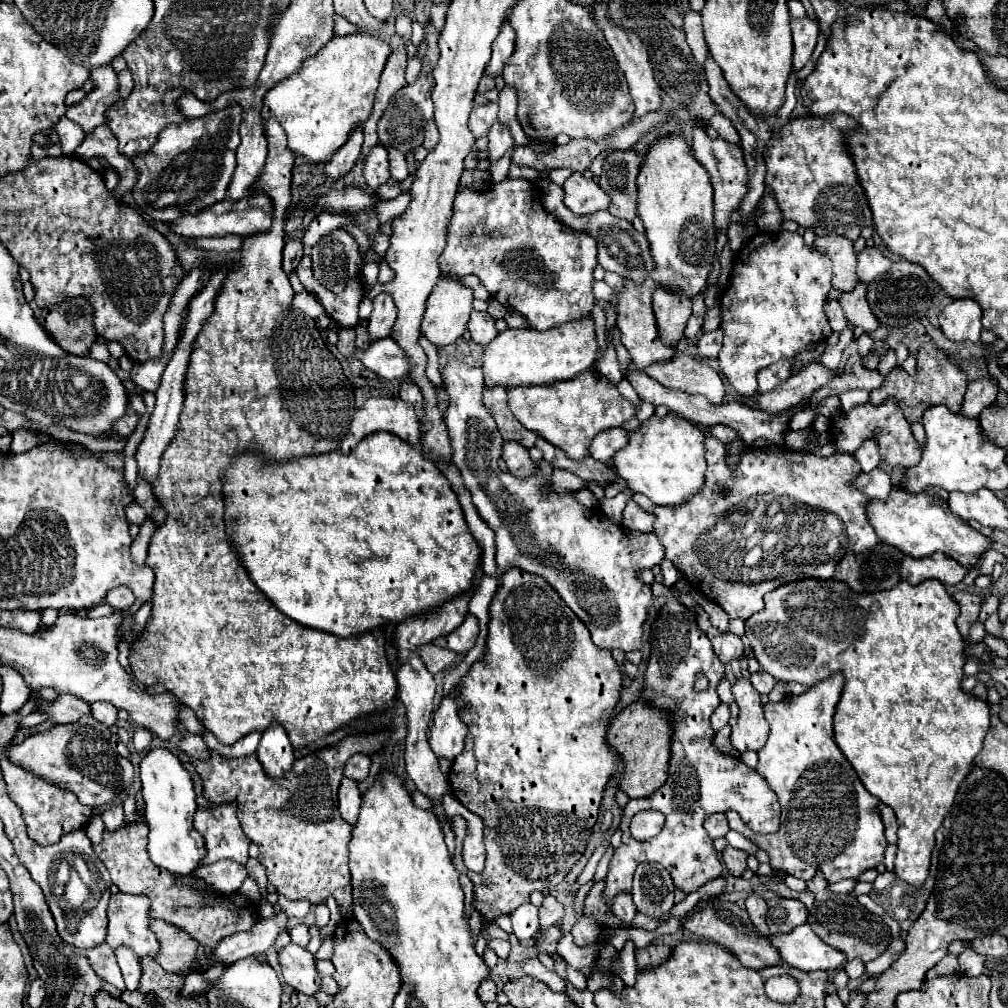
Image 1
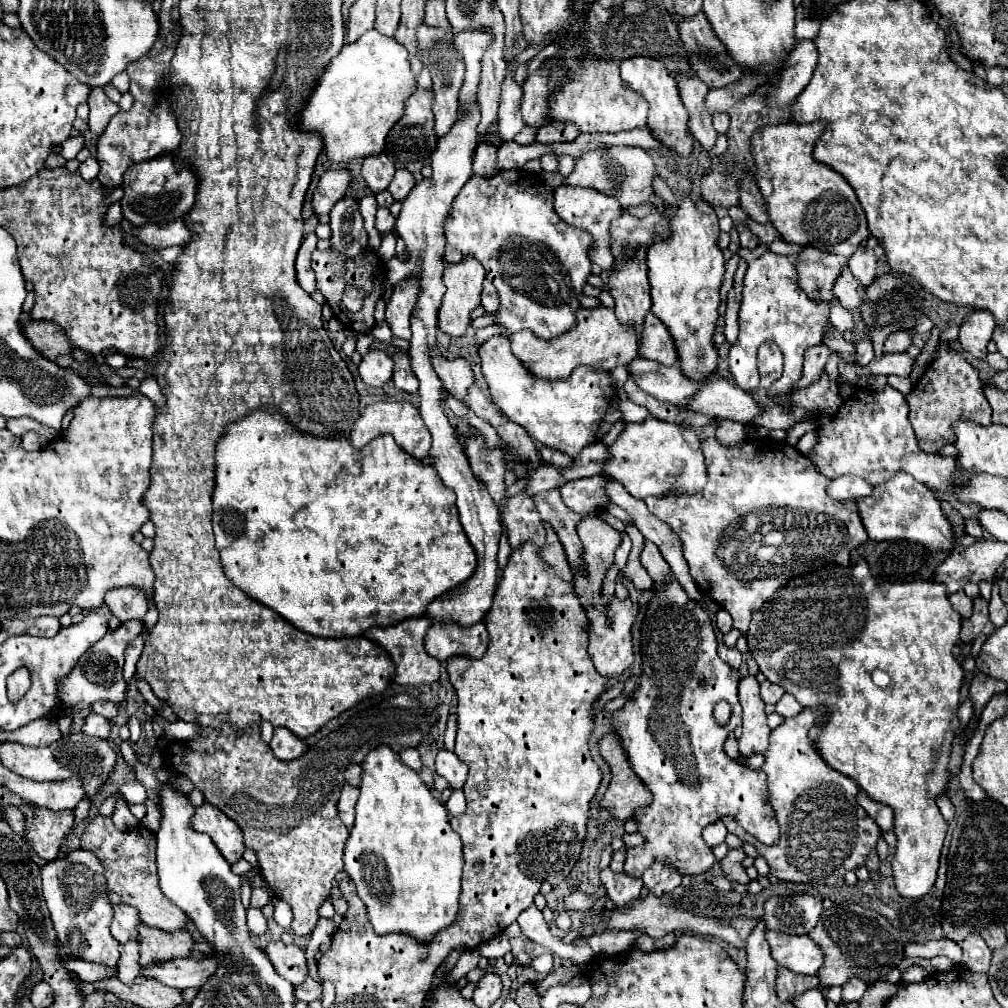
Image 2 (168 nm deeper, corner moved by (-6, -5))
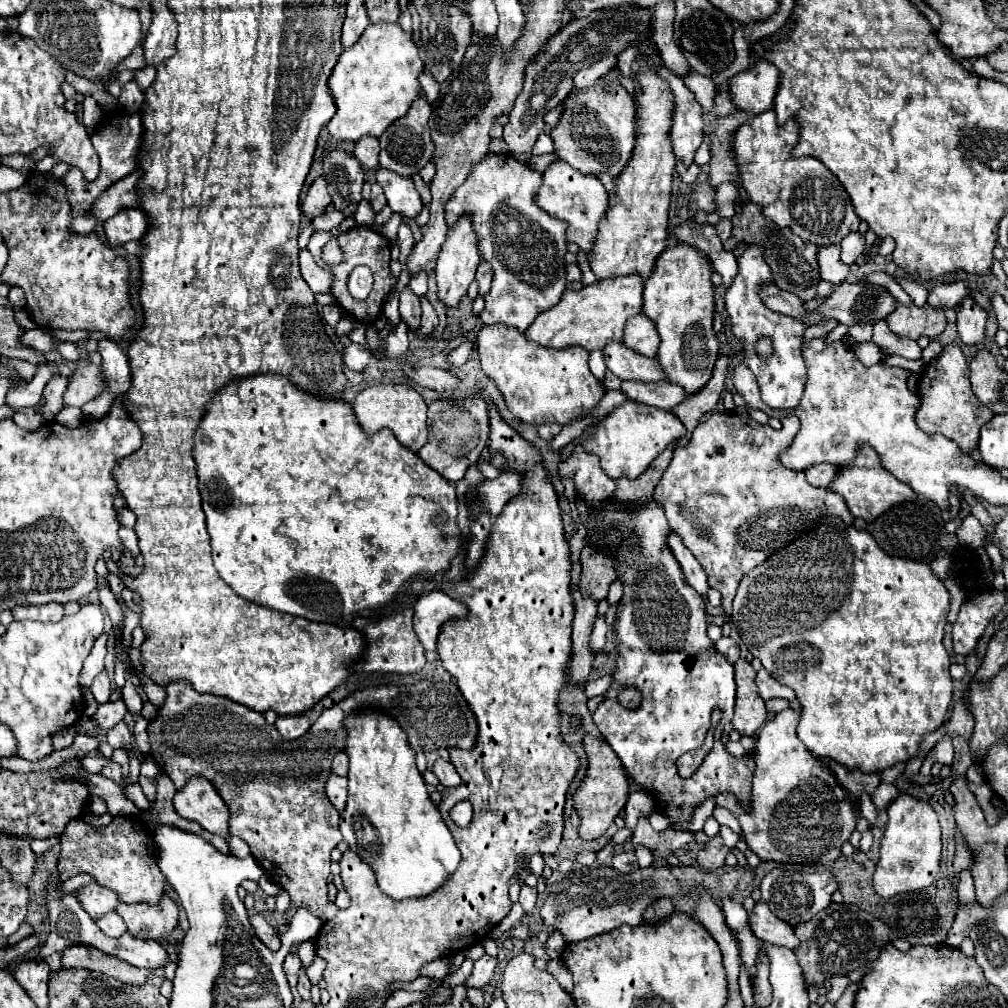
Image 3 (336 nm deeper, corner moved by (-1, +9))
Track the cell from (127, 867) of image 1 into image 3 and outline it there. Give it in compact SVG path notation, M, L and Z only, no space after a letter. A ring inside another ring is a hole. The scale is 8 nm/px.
M82 817L70 821L60 835L60 861L58 873L62 879L70 879L76 873L90 873L94 879L108 889L114 889L122 903L148 903L160 905L164 897L166 879L154 859L154 845L152 845L152 831L128 817L114 817L106 827L94 827Z

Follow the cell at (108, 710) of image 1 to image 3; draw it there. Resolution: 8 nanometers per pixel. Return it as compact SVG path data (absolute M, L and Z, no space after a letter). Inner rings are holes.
M102 671L100 675L96 675L90 691L92 691L92 695L94 695L94 699L98 703L106 703L108 701L108 697L110 697L110 679L108 679L106 671Z

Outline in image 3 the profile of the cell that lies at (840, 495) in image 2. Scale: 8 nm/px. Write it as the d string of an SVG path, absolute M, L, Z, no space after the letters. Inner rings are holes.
M820 463L820 465L812 465L810 469L806 469L806 479L814 487L830 487L838 473L840 473L840 467L830 465L830 463Z

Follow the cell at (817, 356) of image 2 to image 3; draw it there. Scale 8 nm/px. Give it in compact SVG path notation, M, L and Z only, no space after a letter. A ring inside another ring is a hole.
M826 321L826 323L818 323L818 325L810 325L808 329L806 329L806 333L804 333L804 343L808 343L808 341L812 341L812 339L820 339L820 337L824 337L828 331L832 331L834 327L836 327L838 323L836 321Z

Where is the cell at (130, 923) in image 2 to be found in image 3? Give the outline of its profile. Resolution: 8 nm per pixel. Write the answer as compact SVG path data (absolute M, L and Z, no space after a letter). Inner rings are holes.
M92 883L92 885L82 887L78 891L78 897L80 897L82 907L86 909L86 913L90 913L90 917L94 917L94 919L100 919L106 913L114 911L116 905L120 903L118 895L112 889L102 887L98 883Z

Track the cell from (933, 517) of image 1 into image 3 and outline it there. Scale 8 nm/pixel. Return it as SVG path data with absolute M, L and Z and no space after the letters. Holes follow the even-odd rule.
M864 445L858 451L858 457L856 457L854 465L842 467L842 473L834 479L832 489L846 499L846 505L848 505L850 513L854 517L864 519L866 523L874 521L876 517L880 517L882 513L886 513L894 507L900 507L904 503L912 503L916 499L916 493L908 485L904 485L904 481L896 479L892 473L888 473L882 467L880 455L874 449L870 449L870 445Z

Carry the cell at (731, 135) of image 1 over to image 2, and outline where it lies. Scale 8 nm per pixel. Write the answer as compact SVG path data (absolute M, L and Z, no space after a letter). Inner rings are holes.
M715 111L713 113L713 127L715 127L717 133L727 133L727 129L729 129L729 115L721 113L721 111Z

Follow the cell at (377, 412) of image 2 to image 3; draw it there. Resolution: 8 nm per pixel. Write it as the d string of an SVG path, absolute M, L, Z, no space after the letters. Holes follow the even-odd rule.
M408 385L368 387L356 395L352 409L354 409L354 415L356 415L358 423L362 425L364 433L374 435L382 427L388 427L396 435L396 439L402 441L402 445L406 445L414 453L426 443L426 435L428 435L428 431L426 431L426 403L420 397L420 393L416 393Z

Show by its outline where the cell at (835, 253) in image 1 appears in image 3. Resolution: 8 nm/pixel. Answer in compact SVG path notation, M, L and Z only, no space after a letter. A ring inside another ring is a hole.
M746 203L742 207L742 213L736 215L732 219L732 223L734 223L734 229L732 229L732 237L728 241L730 249L734 249L734 245L738 245L738 241L764 245L766 263L770 265L770 269L774 273L776 287L782 291L794 293L802 301L810 301L816 297L816 291L812 291L812 287L816 287L820 283L820 271L818 271L818 247L814 243L802 241L790 229L776 227L772 221L768 221L762 215L762 209L756 203Z

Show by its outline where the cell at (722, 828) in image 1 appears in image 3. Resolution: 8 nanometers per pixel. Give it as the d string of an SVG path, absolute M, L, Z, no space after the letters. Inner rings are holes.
M646 817L638 821L638 827L632 835L634 847L646 847L652 853L654 857L652 867L670 867L668 857L674 855L680 847L684 847L690 841L696 841L694 831L678 831L678 829L654 831Z

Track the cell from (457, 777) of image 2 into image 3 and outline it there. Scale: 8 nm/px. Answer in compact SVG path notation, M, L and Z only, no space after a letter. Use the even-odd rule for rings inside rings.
M442 757L436 759L436 763L432 765L432 771L444 787L456 787L460 783L460 775L458 775L456 767L450 761L444 761Z

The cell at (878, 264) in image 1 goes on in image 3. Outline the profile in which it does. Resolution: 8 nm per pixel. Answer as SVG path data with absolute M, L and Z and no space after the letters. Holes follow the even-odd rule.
M850 233L840 245L842 245L842 261L846 265L854 265L858 261L858 257L864 253L866 241L860 233Z

